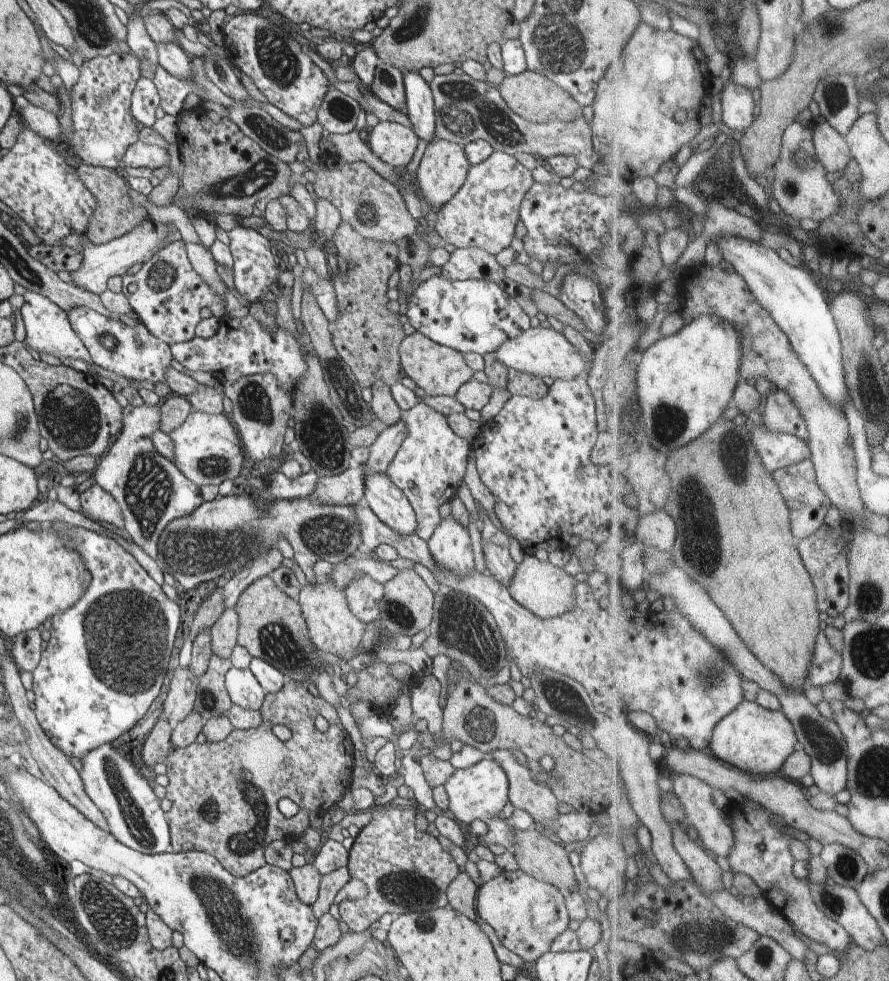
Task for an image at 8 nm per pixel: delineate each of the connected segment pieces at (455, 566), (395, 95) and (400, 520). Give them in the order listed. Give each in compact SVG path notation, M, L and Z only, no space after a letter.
M452 515L442 519L427 543L434 562L444 570L458 576L474 574L474 554L468 529L458 524Z
M380 61L376 66L374 82L370 88L372 93L394 110L404 111L406 109L403 72L396 66Z
M366 472L363 503L400 536L415 534L417 522L414 509L386 473Z

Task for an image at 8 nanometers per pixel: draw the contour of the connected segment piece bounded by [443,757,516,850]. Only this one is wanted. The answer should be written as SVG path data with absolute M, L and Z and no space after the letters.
M484 757L466 770L456 769L456 772L448 778L448 782L443 785L448 793L449 809L454 812L457 821L470 824L474 820L482 820L488 826L488 832L483 837L477 838L480 844L498 844L512 850L513 842L516 842L513 840L513 826L510 821L500 816L502 808L509 801L509 780L504 768L496 760Z

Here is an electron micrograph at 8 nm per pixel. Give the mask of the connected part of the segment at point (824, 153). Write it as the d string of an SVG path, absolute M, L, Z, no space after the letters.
M822 117L814 119L817 157L828 166L828 170L848 170L855 160L852 145L847 135L842 134L830 121Z

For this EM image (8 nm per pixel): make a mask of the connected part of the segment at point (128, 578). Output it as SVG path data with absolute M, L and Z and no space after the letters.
M65 522L50 523L52 532L60 534L64 545L67 546L67 540L70 540L72 550L80 554L82 562L91 570L92 580L88 590L72 608L58 612L52 618L50 640L32 671L36 706L33 711L53 745L67 757L81 760L90 750L102 744L111 744L118 736L128 732L148 712L164 682L166 664L180 624L180 612L178 604L166 596L162 587L116 540Z

